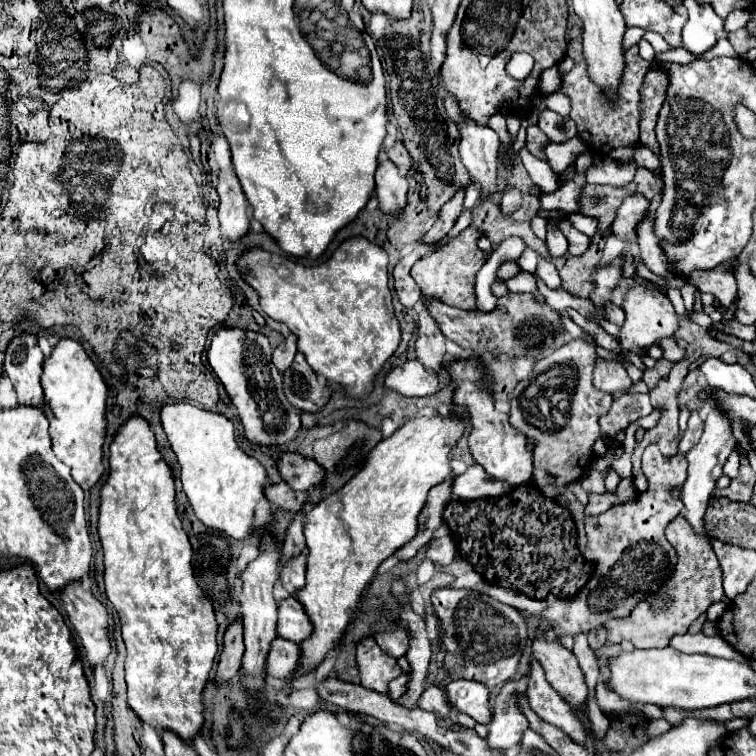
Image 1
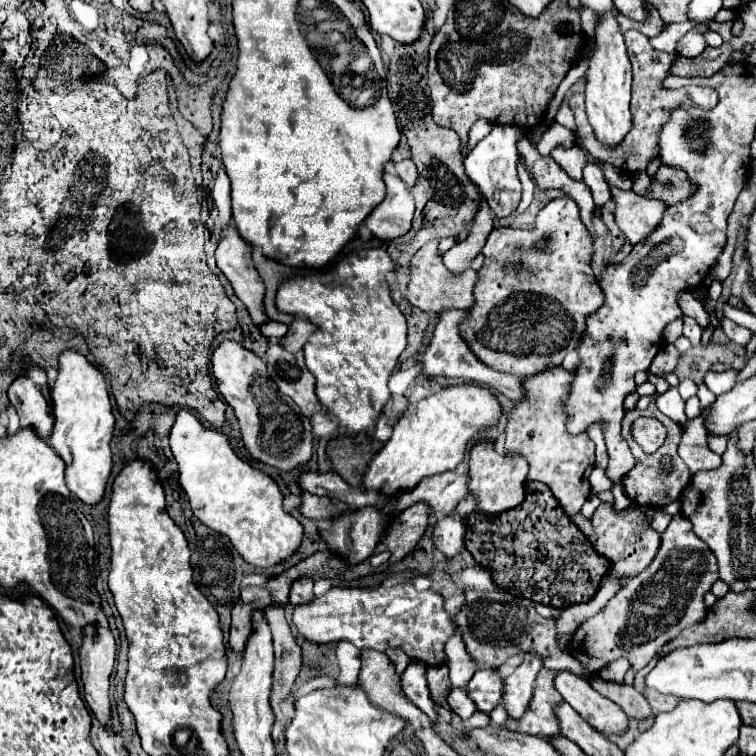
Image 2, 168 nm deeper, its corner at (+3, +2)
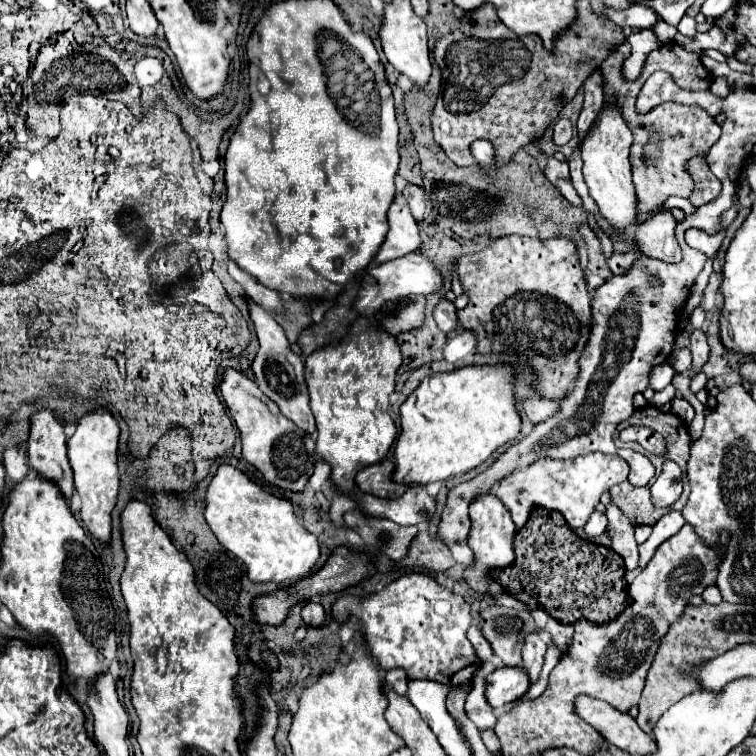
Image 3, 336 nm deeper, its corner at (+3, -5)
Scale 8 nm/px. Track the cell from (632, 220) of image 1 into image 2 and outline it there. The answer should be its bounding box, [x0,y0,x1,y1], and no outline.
[612,188,666,244]

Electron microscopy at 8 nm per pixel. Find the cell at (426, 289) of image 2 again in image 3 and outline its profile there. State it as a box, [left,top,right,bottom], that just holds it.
[432,297,456,333]

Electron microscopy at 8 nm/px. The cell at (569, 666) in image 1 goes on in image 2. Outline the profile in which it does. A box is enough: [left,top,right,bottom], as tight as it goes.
[554,670,628,734]

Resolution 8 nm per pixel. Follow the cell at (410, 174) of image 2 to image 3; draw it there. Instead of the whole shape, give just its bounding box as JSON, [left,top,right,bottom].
[402,183,424,221]

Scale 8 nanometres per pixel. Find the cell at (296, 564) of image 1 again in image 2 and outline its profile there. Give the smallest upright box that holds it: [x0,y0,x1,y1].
[290,578,314,606]

